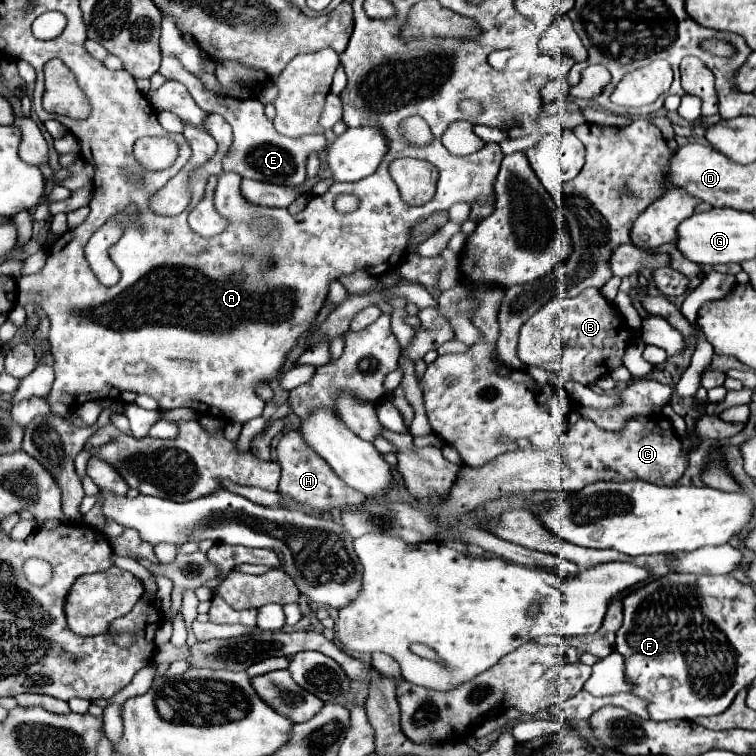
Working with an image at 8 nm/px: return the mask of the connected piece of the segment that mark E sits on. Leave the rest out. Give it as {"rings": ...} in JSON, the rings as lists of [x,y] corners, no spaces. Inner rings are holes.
{"rings":[[[162,55],[162,65],[158,69],[158,73],[162,73],[166,79],[176,79],[180,83],[184,83],[190,91],[190,95],[194,97],[194,101],[206,111],[206,113],[220,113],[234,131],[234,141],[232,147],[228,151],[228,155],[224,157],[224,171],[232,171],[238,173],[246,179],[258,179],[258,181],[266,181],[266,183],[274,183],[274,185],[292,185],[298,187],[306,181],[306,161],[310,155],[318,155],[326,149],[326,139],[324,135],[306,135],[306,137],[298,137],[298,139],[290,139],[280,135],[272,121],[264,115],[264,105],[258,99],[248,99],[248,101],[238,101],[232,97],[218,97],[210,91],[206,91],[202,87],[202,83],[188,71],[184,71],[184,67],[172,57],[172,55]]]}

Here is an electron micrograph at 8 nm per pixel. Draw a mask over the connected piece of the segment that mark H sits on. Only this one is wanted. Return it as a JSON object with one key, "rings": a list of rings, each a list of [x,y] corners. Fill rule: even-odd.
{"rings":[[[300,431],[284,433],[276,447],[276,453],[278,453],[278,463],[282,467],[278,491],[284,495],[290,495],[296,503],[308,505],[320,513],[328,513],[332,509],[346,509],[346,507],[360,505],[366,501],[366,497],[362,493],[346,487],[346,483],[342,483],[342,479],[338,479],[338,475],[334,475],[332,467],[322,457],[318,457],[318,453],[314,453],[314,451],[310,451],[310,447],[306,447],[306,441],[302,439]]]}

